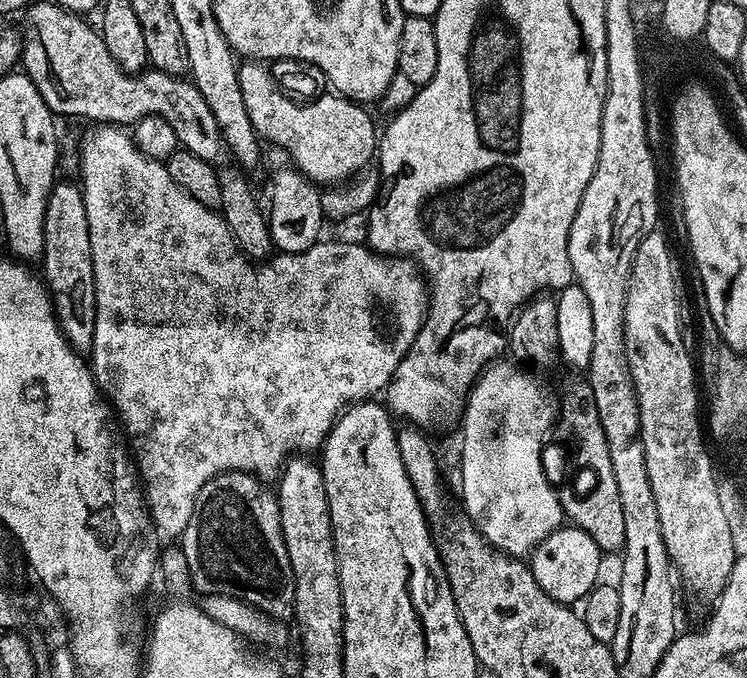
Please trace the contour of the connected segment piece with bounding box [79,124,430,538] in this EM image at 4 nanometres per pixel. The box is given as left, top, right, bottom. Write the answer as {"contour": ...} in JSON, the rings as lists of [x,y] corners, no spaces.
{"contour":[[[100,124],[93,128],[96,129],[86,133],[80,144],[79,177],[86,206],[86,222],[90,226],[90,254],[94,262],[96,317],[90,367],[97,388],[106,393],[122,425],[123,435],[142,481],[142,495],[148,515],[157,533],[164,535],[165,532],[168,536],[180,538],[196,508],[198,490],[202,490],[210,478],[223,472],[249,472],[261,481],[275,481],[289,454],[312,454],[323,445],[336,417],[348,405],[367,401],[375,397],[372,396],[375,392],[383,393],[398,370],[398,362],[402,362],[418,330],[424,325],[430,288],[413,261],[403,256],[381,256],[364,242],[318,242],[305,252],[281,252],[263,262],[253,262],[237,248],[219,211],[202,206],[202,202],[194,202],[194,198],[190,198],[190,194],[186,194],[186,190],[179,188],[174,178],[170,178],[167,167],[161,161],[152,160],[138,150],[135,139],[129,133],[127,136],[123,127]]]}

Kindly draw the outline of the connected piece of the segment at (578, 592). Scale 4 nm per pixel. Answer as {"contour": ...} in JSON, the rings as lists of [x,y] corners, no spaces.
{"contour":[[[561,526],[532,549],[530,567],[534,574],[534,582],[538,582],[538,586],[542,586],[546,594],[550,594],[550,598],[554,598],[560,604],[572,606],[583,601],[601,579],[600,559],[600,547],[596,545],[594,538],[590,538],[590,534],[586,534],[586,530],[575,526]]]}

